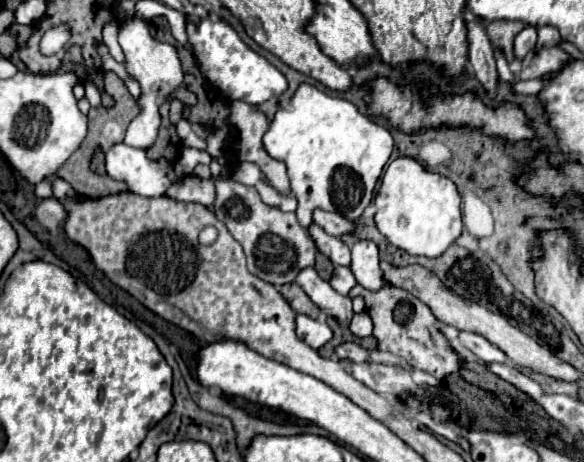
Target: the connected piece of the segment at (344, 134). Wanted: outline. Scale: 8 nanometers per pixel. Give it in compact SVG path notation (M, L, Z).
M302 83L288 107L280 107L264 135L264 149L288 169L290 189L296 195L296 215L308 227L314 209L336 211L348 219L358 219L374 195L376 181L390 159L394 139L388 129L360 113L344 98L326 95L314 85Z

